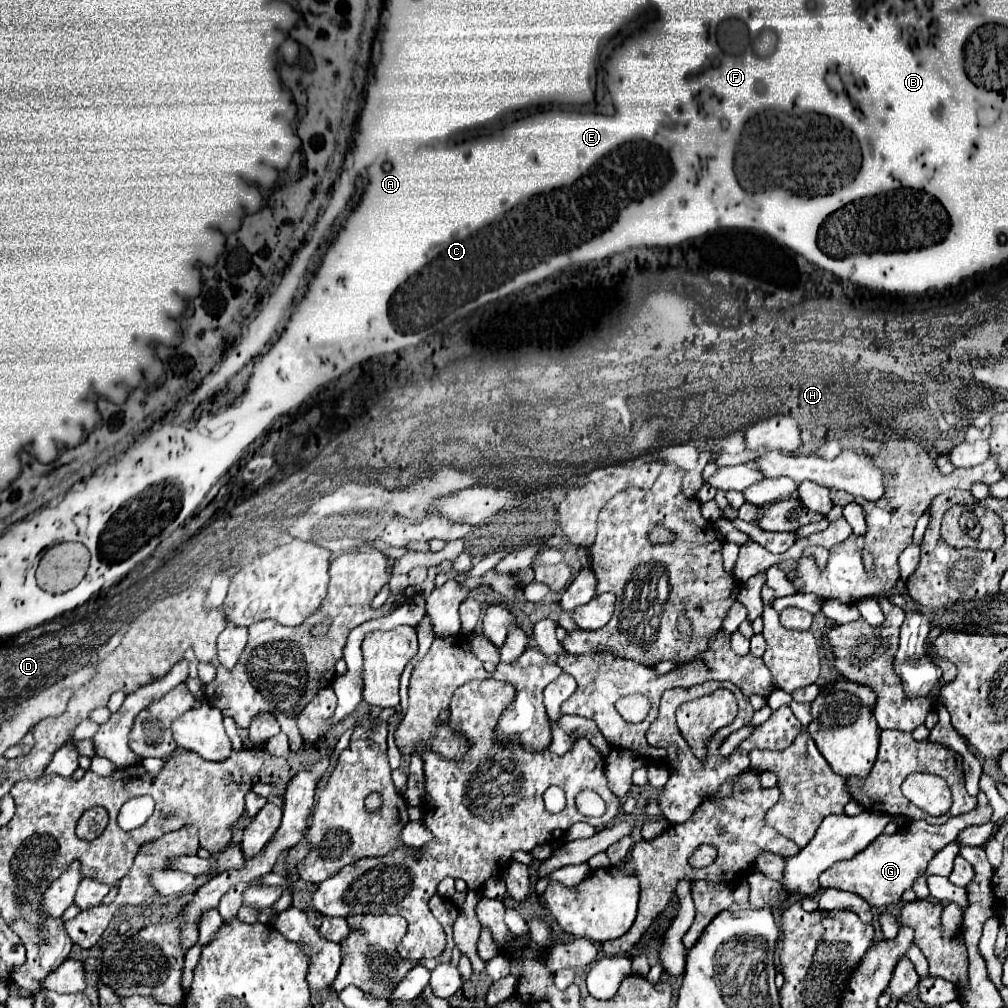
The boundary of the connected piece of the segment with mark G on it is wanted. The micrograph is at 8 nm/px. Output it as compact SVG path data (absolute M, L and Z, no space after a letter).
M985 806L985 808L975 808L969 814L949 818L949 822L945 822L941 826L931 826L923 820L911 822L893 836L881 834L879 840L869 844L861 854L853 856L853 860L836 862L819 876L819 882L823 888L837 888L837 890L859 894L873 908L893 906L901 900L901 894L911 888L915 878L925 874L929 860L943 846L953 842L963 828L973 826L973 824L985 824L989 818L991 818L991 806Z

